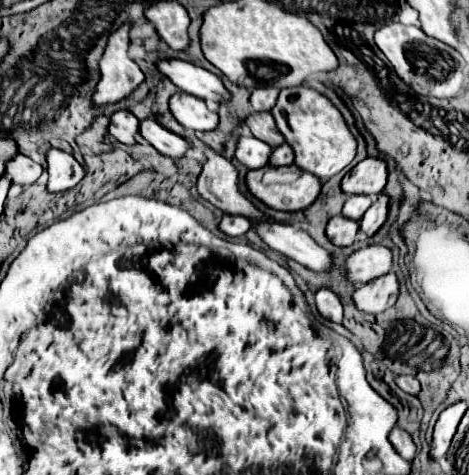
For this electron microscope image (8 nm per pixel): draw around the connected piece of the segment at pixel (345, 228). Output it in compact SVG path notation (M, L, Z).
M343 215L333 217L327 225L327 237L339 247L353 245L357 241L357 233L359 233L359 223Z

